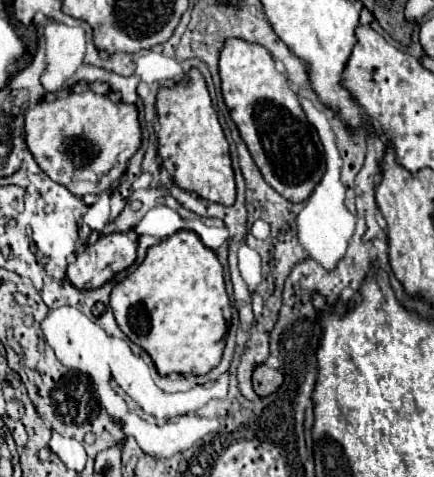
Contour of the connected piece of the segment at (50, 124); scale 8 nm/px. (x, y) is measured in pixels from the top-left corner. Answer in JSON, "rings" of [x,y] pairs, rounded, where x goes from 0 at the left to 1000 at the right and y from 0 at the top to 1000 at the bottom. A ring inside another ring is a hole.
{"rings":[[[214,191],[159,195],[154,203],[127,203],[118,212],[94,208],[62,229],[62,308],[76,321],[85,346],[136,388],[154,392],[177,413],[200,405],[228,409],[251,396],[293,354],[297,333],[325,308],[329,279],[320,262],[320,233],[311,220],[260,212],[251,199],[224,199]]]}

